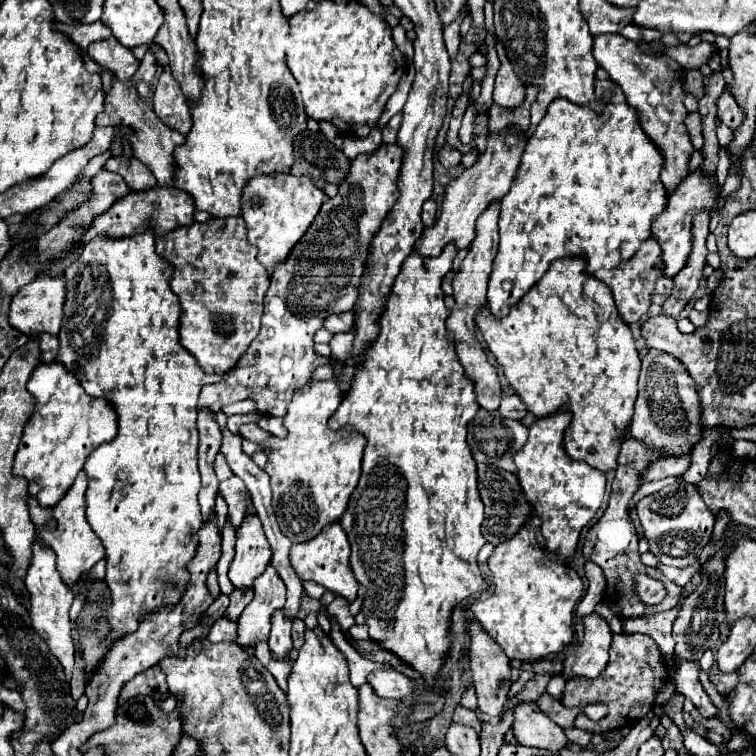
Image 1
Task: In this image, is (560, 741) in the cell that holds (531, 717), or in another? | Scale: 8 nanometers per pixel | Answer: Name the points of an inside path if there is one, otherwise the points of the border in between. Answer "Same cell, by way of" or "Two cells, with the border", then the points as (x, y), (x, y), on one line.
Same cell, by way of (546, 731)

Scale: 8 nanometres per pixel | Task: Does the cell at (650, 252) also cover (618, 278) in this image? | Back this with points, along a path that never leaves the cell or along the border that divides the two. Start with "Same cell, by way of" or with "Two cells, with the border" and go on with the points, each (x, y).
Same cell, by way of (637, 269)

